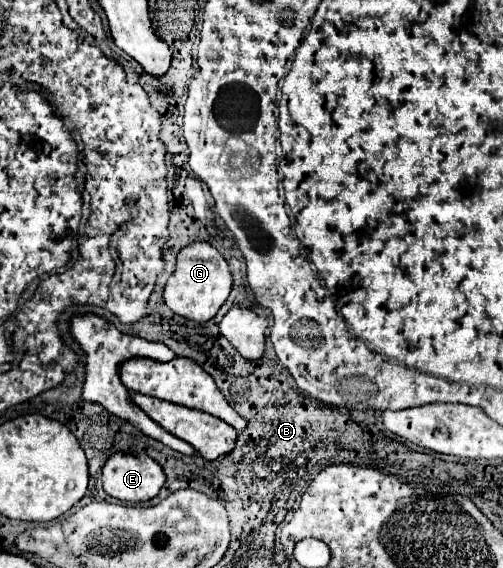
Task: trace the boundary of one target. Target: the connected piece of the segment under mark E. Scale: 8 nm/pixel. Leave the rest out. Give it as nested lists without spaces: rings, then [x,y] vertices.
[[[112,454],[102,468],[106,494],[122,502],[146,502],[164,486],[164,470],[148,454]]]

